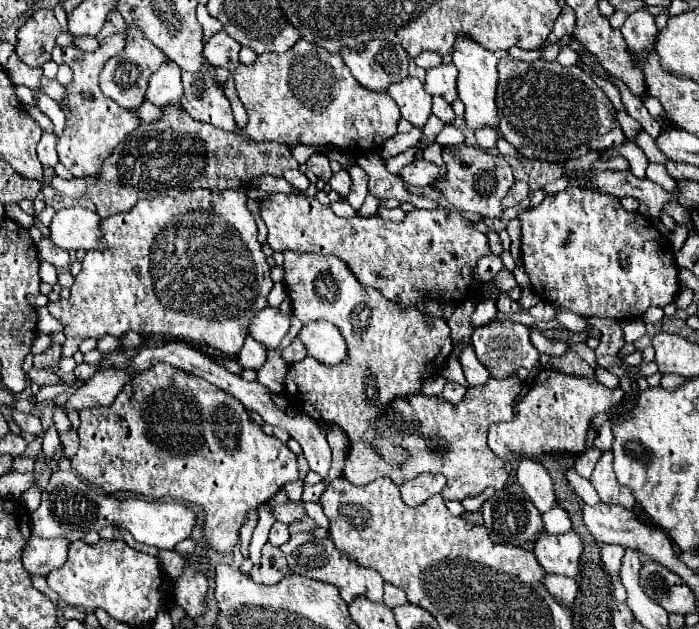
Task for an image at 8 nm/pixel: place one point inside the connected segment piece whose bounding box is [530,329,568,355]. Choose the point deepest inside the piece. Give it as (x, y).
(543, 344)

